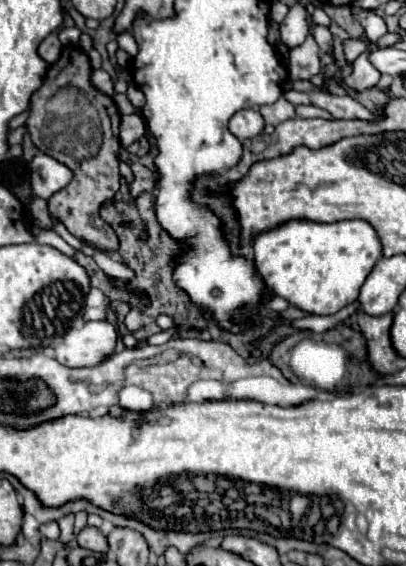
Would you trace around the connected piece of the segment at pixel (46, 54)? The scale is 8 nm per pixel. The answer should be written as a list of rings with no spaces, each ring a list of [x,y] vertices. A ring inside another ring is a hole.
[[[56,31],[50,33],[50,35],[38,45],[38,55],[40,55],[46,63],[54,63],[54,61],[60,57],[60,51],[62,51],[62,43],[58,41]]]

